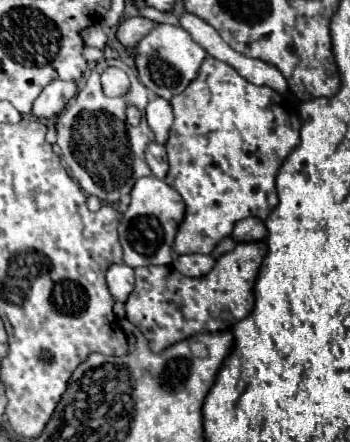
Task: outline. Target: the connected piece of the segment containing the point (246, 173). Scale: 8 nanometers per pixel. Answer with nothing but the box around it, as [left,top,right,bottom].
[166,56,300,254]

